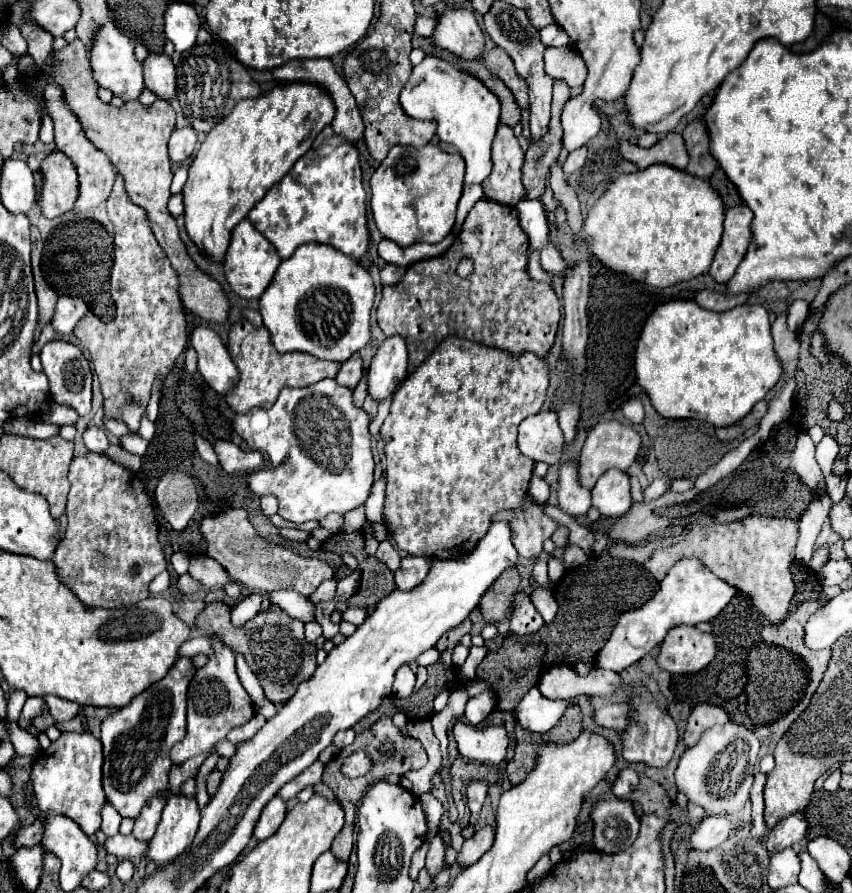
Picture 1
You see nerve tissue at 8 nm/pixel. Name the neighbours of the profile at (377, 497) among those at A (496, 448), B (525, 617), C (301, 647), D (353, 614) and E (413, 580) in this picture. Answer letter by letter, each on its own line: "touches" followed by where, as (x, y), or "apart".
A: touches (384, 502)
B: apart
C: apart
D: apart
E: apart

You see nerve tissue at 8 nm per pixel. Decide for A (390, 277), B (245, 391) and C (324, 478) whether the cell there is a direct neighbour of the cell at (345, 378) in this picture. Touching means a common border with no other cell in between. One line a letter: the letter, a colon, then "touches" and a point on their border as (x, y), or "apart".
A: apart
B: touches (338, 370)
C: touches (343, 385)

